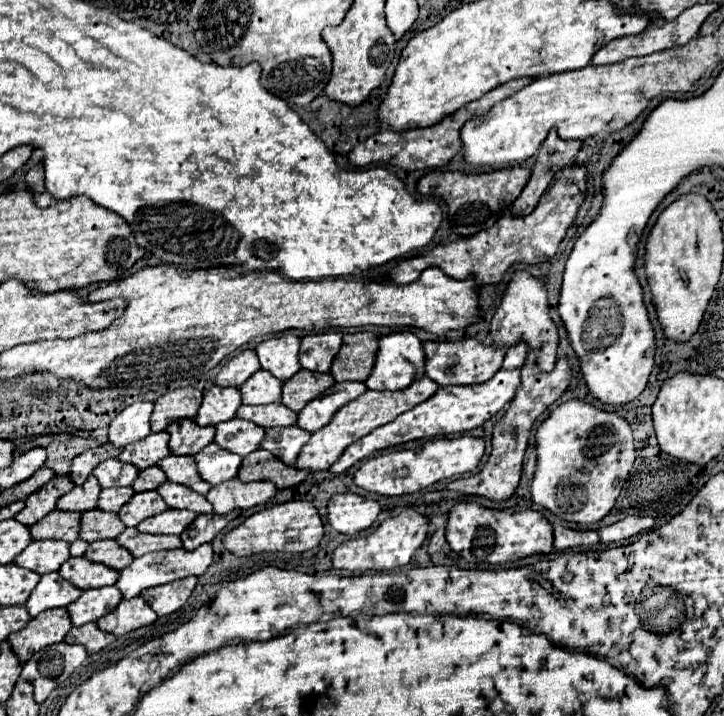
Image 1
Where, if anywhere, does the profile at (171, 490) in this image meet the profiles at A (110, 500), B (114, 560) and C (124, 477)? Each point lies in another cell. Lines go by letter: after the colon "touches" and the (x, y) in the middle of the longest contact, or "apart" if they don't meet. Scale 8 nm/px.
A: apart
B: apart
C: apart

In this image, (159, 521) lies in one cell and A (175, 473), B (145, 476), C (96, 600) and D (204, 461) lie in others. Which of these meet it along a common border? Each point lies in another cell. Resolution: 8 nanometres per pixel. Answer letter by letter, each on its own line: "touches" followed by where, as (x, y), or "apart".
A: apart
B: apart
C: apart
D: apart

